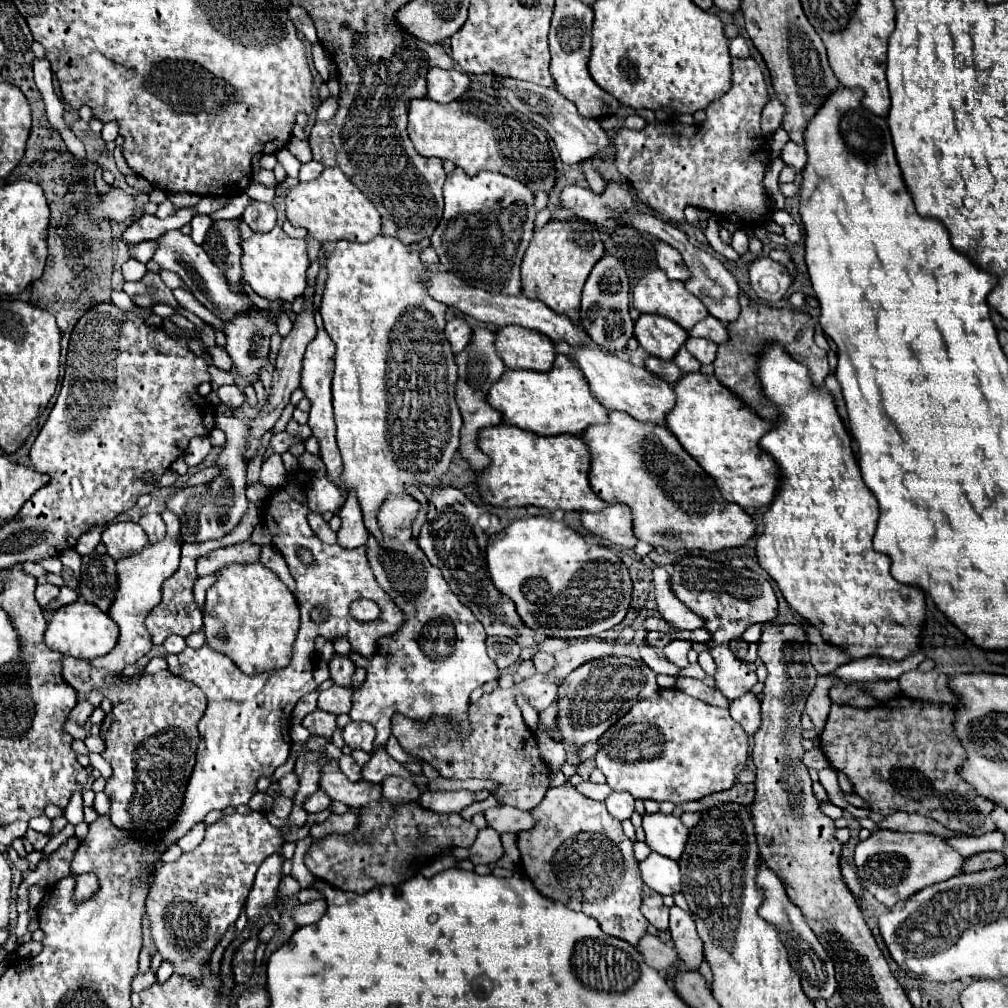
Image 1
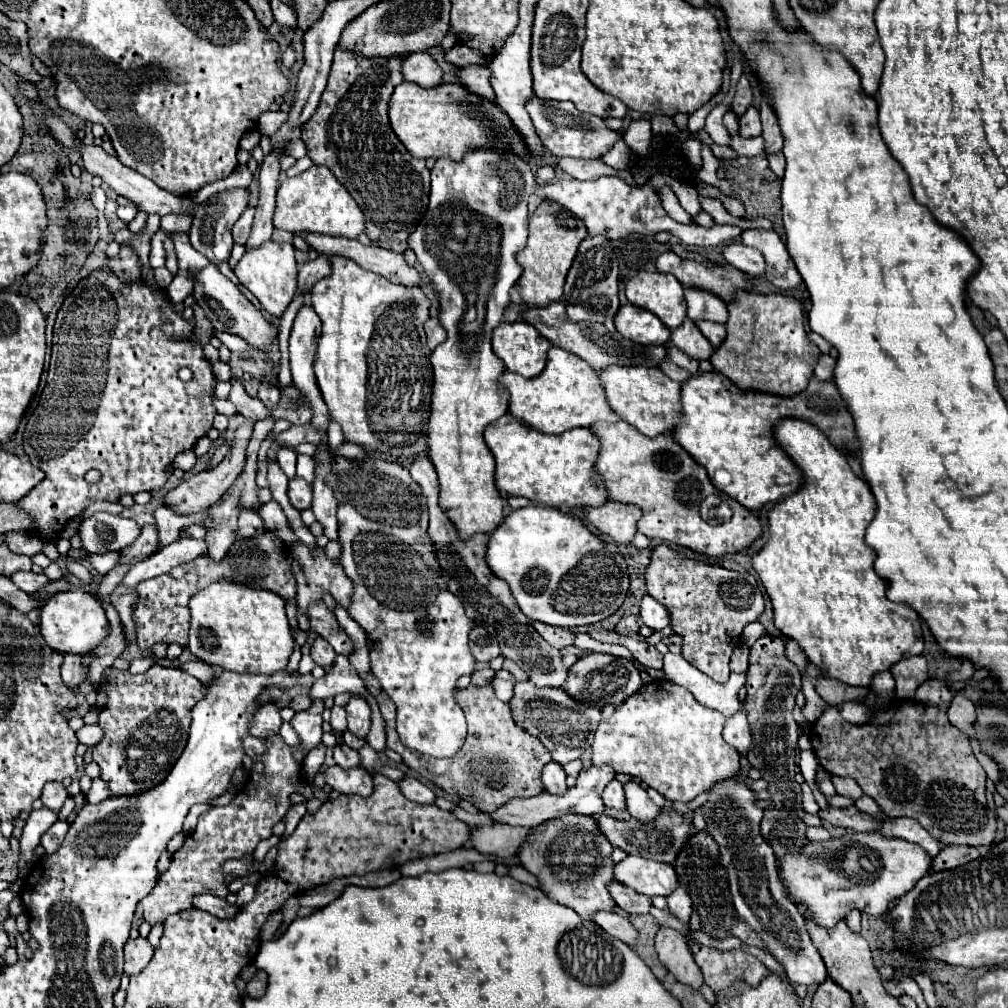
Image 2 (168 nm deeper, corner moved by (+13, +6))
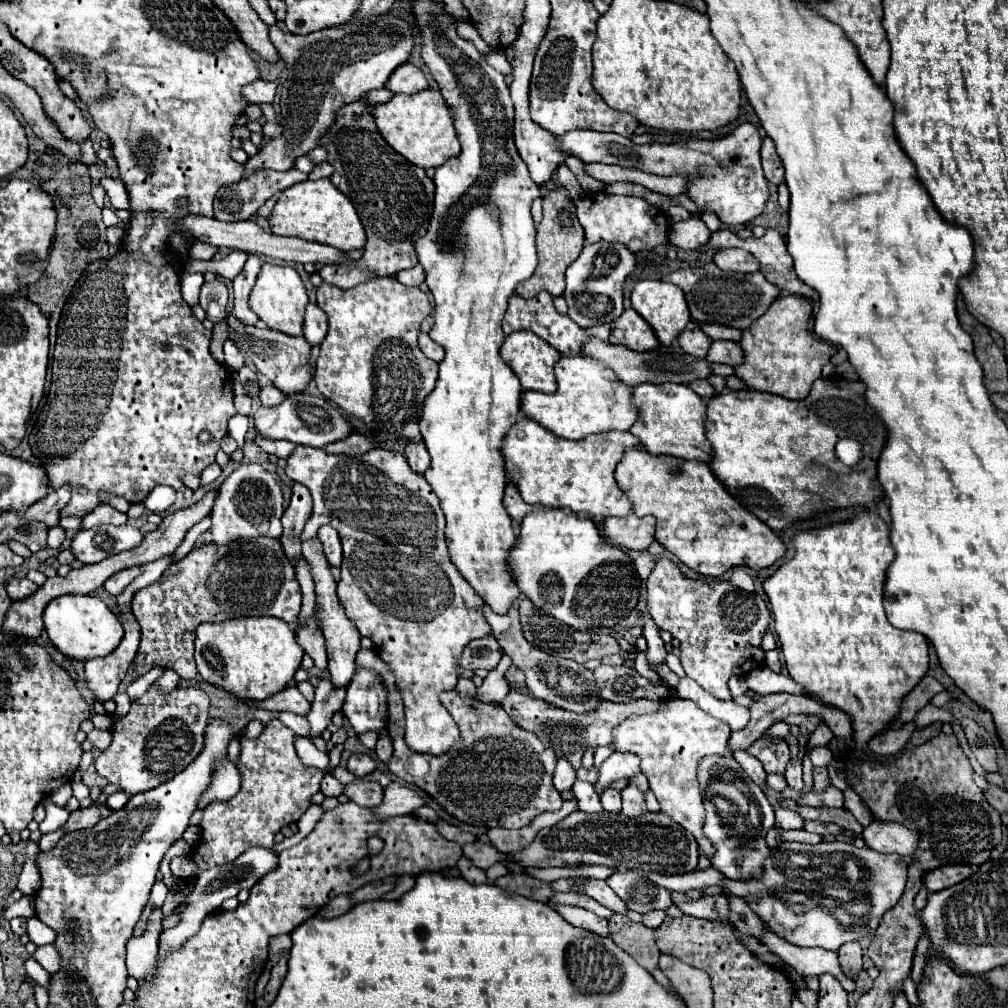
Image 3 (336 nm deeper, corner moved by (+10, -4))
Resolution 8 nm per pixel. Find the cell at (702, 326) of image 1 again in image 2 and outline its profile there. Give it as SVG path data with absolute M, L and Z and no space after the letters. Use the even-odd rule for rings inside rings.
M698 321L696 325L702 329L702 335L706 335L708 341L710 341L714 347L722 345L722 341L726 339L726 329L724 329L724 325L710 323L710 321Z

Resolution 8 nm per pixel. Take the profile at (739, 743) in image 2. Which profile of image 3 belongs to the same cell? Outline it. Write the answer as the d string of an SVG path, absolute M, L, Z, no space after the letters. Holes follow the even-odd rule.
M739 749L739 751L733 751L733 759L745 769L745 773L753 779L753 783L757 783L759 787L765 787L765 769L761 767L761 761L753 755L749 755L749 751L745 749Z

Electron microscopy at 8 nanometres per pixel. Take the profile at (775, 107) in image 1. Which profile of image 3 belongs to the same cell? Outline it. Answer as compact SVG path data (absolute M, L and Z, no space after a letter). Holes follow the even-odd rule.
M741 123L731 135L717 141L685 141L685 143L651 143L635 145L629 137L617 133L597 133L589 129L573 129L557 139L563 153L579 157L583 163L615 163L625 167L639 167L653 175L677 175L689 173L687 195L699 205L699 211L711 209L727 225L749 223L763 213L769 197L767 181L761 169L761 135L753 123ZM703 169L703 177L695 177L693 171Z

